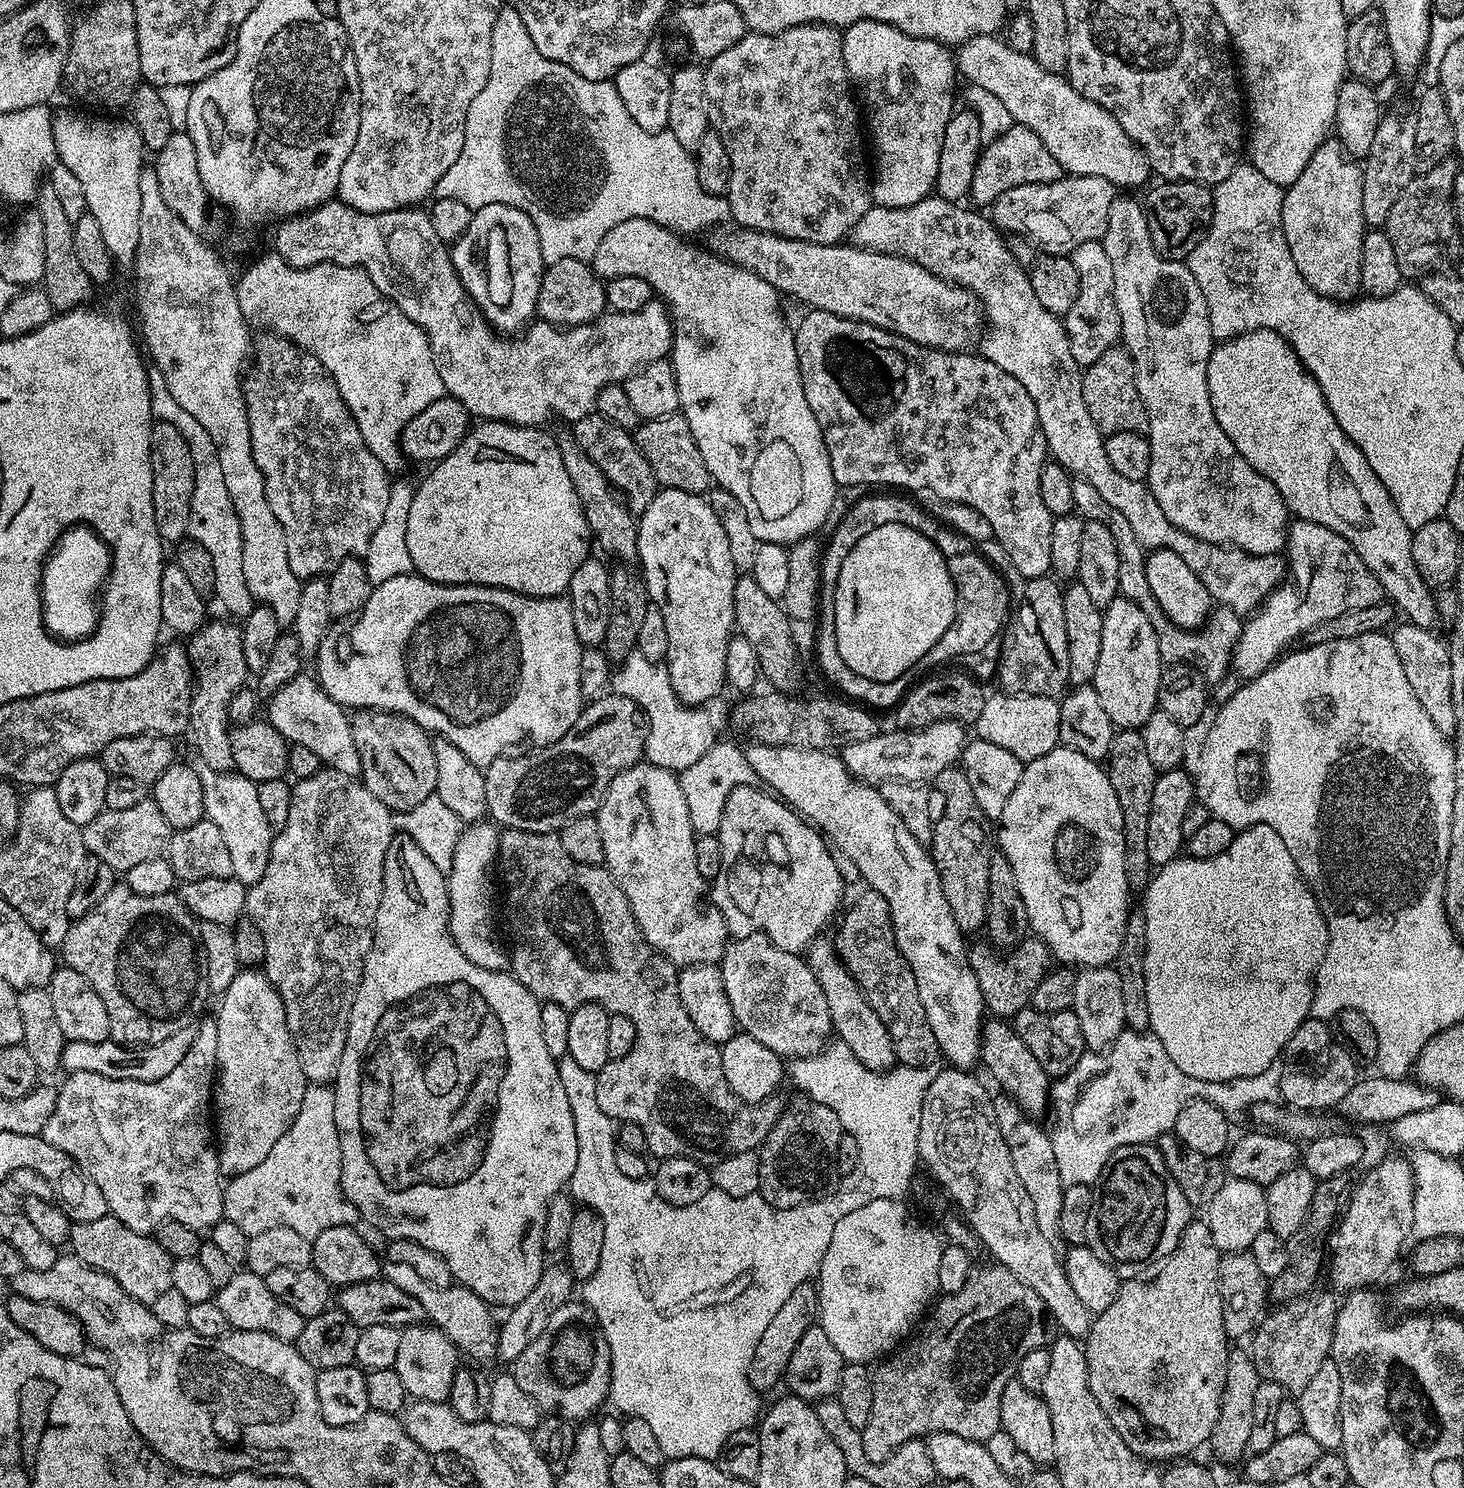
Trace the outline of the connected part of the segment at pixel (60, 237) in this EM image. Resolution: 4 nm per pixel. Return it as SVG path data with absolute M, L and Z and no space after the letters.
M47 182L41 183L36 190L34 211L42 218L42 258L44 259L44 279L42 287L46 298L50 298L53 313L69 312L72 308L87 305L94 291L90 274L82 270L82 262L74 247L74 221L60 204L54 186Z

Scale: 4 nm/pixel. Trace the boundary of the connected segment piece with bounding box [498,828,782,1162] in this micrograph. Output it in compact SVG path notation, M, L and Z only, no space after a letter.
M510 828L500 832L500 854L498 857L498 872L504 875L508 883L508 892L504 900L508 903L508 920L512 923L512 944L510 943L510 971L530 994L534 994L537 1000L543 1003L557 1003L566 1009L577 1008L580 1004L600 1004L610 1014L626 1014L634 1022L636 1037L634 1038L634 1050L626 1054L621 1060L609 1060L608 1065L596 1073L596 1085L598 1086L598 1106L602 1106L604 1113L613 1122L623 1122L638 1126L642 1134L646 1134L648 1152L656 1158L681 1156L701 1162L715 1162L724 1156L738 1154L739 1152L751 1152L759 1149L764 1139L770 1134L770 1130L778 1122L782 1111L781 1097L771 1096L763 1100L761 1104L746 1104L739 1100L730 1090L726 1078L722 1074L720 1065L720 1050L717 1045L711 1044L702 1034L698 1034L698 1026L690 1022L690 1014L686 1014L686 1006L682 1006L682 998L678 994L678 968L671 964L667 958L654 951L646 942L646 938L640 932L638 922L630 910L630 902L626 894L618 886L618 882L612 878L612 873L607 867L599 864L583 864L574 862L566 850L562 850L562 842L556 832L519 832L516 828Z

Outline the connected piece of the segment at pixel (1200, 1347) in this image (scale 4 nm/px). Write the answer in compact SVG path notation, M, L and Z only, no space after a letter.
M1193 1219L1182 1230L1182 1238L1178 1246L1168 1259L1159 1265L1157 1274L1153 1280L1144 1281L1144 1278L1128 1278L1123 1281L1118 1290L1118 1298L1114 1298L1111 1306L1106 1306L1106 1310L1095 1313L1092 1326L1088 1329L1087 1336L1083 1337L1082 1347L1086 1358L1086 1374L1090 1378L1090 1394L1098 1398L1100 1410L1110 1418L1114 1430L1138 1454L1142 1459L1149 1462L1180 1462L1191 1454L1195 1448L1200 1448L1209 1443L1212 1439L1214 1422L1218 1422L1218 1410L1222 1402L1222 1390L1226 1386L1226 1362L1230 1351L1230 1337L1224 1329L1224 1319L1222 1318L1222 1294L1220 1293L1220 1249L1214 1246L1214 1238L1210 1234L1210 1226L1203 1220Z

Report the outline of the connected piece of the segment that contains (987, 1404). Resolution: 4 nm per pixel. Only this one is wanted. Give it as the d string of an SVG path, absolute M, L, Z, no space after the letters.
M988 1262L985 1268L980 1268L980 1266L973 1267L966 1286L962 1286L962 1290L957 1292L941 1295L935 1301L931 1311L927 1313L926 1319L919 1325L915 1335L899 1351L889 1355L883 1362L875 1365L872 1372L874 1406L870 1406L870 1422L866 1422L866 1426L860 1434L860 1441L864 1447L866 1458L870 1458L870 1462L882 1462L886 1458L890 1458L890 1454L894 1454L894 1450L898 1450L898 1446L902 1446L908 1440L927 1438L933 1432L958 1434L958 1438L970 1438L971 1440L987 1442L995 1432L1001 1431L1002 1390L1006 1390L1006 1386L1012 1380L1017 1379L1022 1358L1026 1358L1026 1354L1030 1354L1030 1350L1045 1347L1044 1320L1046 1321L1046 1309L1042 1298L1038 1298L1038 1294L1034 1294L1034 1290L1030 1290L1030 1286L1026 1286L1026 1282L1020 1282L1018 1278L1014 1278L1014 1274L1010 1274L1010 1270L1006 1270L1001 1264L995 1262Z

